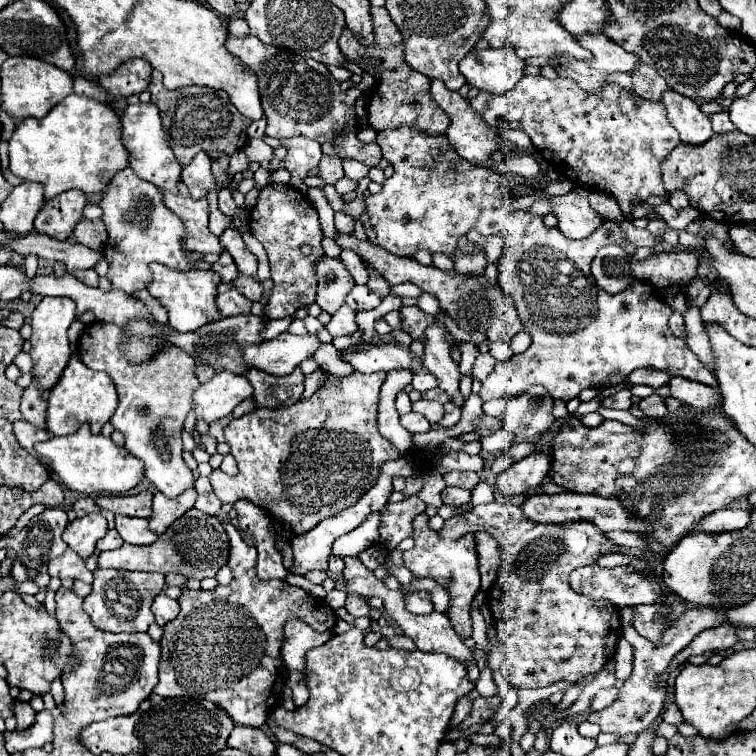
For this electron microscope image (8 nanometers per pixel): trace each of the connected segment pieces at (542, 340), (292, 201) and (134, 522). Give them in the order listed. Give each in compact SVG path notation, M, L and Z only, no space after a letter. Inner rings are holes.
M398 127L398 129L386 129L386 131L380 131L377 133L376 143L380 145L382 150L383 159L389 161L394 167L394 175L390 179L386 179L386 183L382 185L382 191L380 193L374 193L374 195L368 195L364 197L364 203L366 203L366 213L370 215L370 225L376 233L376 243L384 249L388 249L390 253L394 255L400 255L400 257L412 257L418 249L428 249L430 253L446 253L448 257L452 257L454 249L456 249L456 241L460 235L466 235L470 229L478 229L480 235L498 235L502 239L506 239L508 243L508 249L504 249L502 253L502 259L500 259L500 285L504 287L504 293L508 293L508 297L514 299L516 307L518 307L518 313L520 313L520 319L522 319L522 325L524 329L532 335L532 345L520 353L520 355L512 355L504 365L496 365L494 371L488 375L488 379L482 383L482 389L480 389L480 397L482 401L490 401L490 399L498 399L498 397L508 397L510 395L516 395L516 393L522 393L528 385L542 385L548 389L548 393L552 393L554 399L562 399L562 401L570 401L574 397L578 397L578 393L586 387L592 387L592 389L608 389L612 385L618 385L622 383L634 369L640 369L640 367L654 367L654 369L660 369L660 371L666 371L670 375L680 375L680 377L686 377L686 379L692 379L692 381L698 381L698 383L704 383L704 385L710 385L710 387L716 387L716 377L712 375L712 371L688 349L688 345L678 339L676 335L672 335L670 327L668 327L668 317L672 313L672 309L662 301L662 295L658 293L656 287L648 285L646 281L640 281L640 279L634 279L630 283L630 287L626 287L622 293L606 293L602 291L600 287L596 287L596 283L592 281L592 275L590 275L590 263L592 259L596 257L596 251L608 243L614 241L614 229L616 229L616 223L614 221L604 221L590 237L586 239L568 239L560 233L560 229L556 227L546 227L542 223L542 217L534 217L530 215L528 209L524 211L516 211L512 207L514 203L514 195L510 195L510 189L518 183L524 183L522 177L516 177L516 175L500 175L500 173L492 173L488 171L486 167L476 167L468 161L464 161L454 149L450 149L450 143L446 139L446 135L438 135L438 137L432 137L432 135L426 135L426 133L420 133L416 129L410 129L410 127Z
M270 183L260 189L260 197L256 207L248 219L250 233L264 245L268 261L270 261L270 277L274 281L272 295L264 305L262 315L268 319L282 319L294 315L298 309L314 303L316 293L316 277L314 277L314 261L322 255L322 231L318 223L318 213L310 199L294 189L292 185ZM304 247L310 247L306 255Z
M116 515L116 531L122 535L126 543L132 543L132 545L152 545L158 539L158 535L150 531L148 521L138 517Z

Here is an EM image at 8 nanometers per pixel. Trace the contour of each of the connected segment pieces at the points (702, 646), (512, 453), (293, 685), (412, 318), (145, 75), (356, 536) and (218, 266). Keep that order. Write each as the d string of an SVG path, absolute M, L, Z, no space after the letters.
M722 623L718 627L712 627L712 629L706 629L706 631L698 633L694 637L694 641L672 659L672 667L678 665L678 663L686 663L686 659L690 655L702 655L706 651L718 651L718 649L734 647L740 641L740 637L736 635L736 629L738 629L736 625Z
M518 443L513 444L505 453L513 459L513 461L517 462L524 457L533 453L533 444L530 443Z
M290 672L286 685L292 689L293 701L296 707L300 707L308 701L309 691L303 680L303 674L301 672Z
M400 307L400 313L402 313L404 329L410 333L410 337L424 341L424 337L420 337L420 333L424 333L424 325L428 325L434 317L424 313L418 307Z
M146 59L126 61L108 77L108 85L104 85L104 89L112 95L124 95L124 97L142 93L150 83L150 73L152 65Z
M382 511L370 513L354 531L334 541L332 555L338 557L360 555L364 549L380 543L380 523L382 523Z
M222 253L220 259L218 259L216 263L212 263L212 271L218 273L224 283L230 283L232 279L238 277L238 269L236 269L236 265L234 265L230 253Z

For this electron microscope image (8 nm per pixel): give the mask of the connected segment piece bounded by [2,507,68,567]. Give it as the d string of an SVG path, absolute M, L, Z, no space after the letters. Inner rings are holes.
M52 507L32 517L30 523L12 539L2 541L2 547L12 547L18 561L26 567L40 567L66 551L62 533L66 529L66 511Z

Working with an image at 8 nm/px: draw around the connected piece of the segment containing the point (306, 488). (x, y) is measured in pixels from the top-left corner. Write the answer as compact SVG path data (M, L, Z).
M352 373L348 377L330 377L324 389L310 399L296 401L284 409L254 409L240 419L232 419L224 437L230 445L230 453L238 463L236 475L226 475L220 469L212 471L210 483L216 497L222 503L234 503L244 497L266 509L276 521L290 525L294 535L302 535L312 525L318 525L324 517L338 513L340 509L356 503L364 491L368 491L380 473L380 467L398 457L398 451L376 429L378 393L384 383L384 373Z

